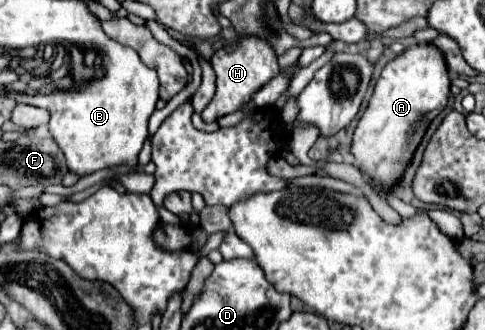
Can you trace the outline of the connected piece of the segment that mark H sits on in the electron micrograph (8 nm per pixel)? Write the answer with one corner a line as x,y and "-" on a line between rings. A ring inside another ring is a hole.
242,37
240,41
218,49
212,55
210,63
216,71
216,93
212,101
206,105
206,109
202,111
202,119
206,123
212,123
218,117
224,117
228,113
242,109
246,103
252,101
252,95
260,87
264,87
270,79
278,75
278,61
276,61
274,49
266,41
260,41
258,37

